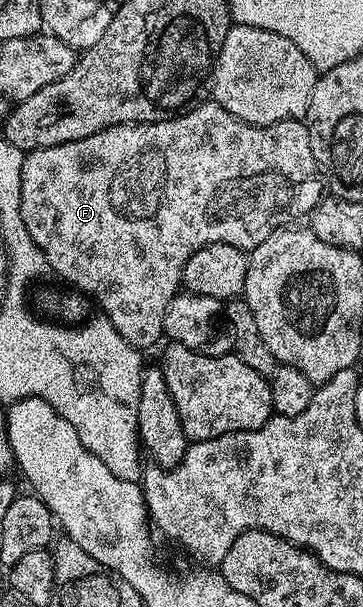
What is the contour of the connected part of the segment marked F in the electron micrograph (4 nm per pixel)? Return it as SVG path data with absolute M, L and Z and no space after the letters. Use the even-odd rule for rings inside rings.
M205 103L196 109L175 117L169 121L149 121L147 123L129 123L127 125L111 125L108 129L98 131L86 139L78 139L70 143L62 143L58 147L33 149L25 152L21 173L22 187L22 223L26 223L26 231L30 231L30 239L38 243L49 270L61 277L73 290L87 295L93 302L101 305L103 316L136 349L147 351L151 345L159 346L164 337L164 316L166 307L170 307L170 299L181 292L184 279L184 264L194 251L207 245L221 241L245 251L258 247L260 241L266 239L274 231L297 224L299 217L307 218L315 205L320 202L326 185L322 180L322 170L316 162L314 151L310 151L310 135L304 121L283 121L273 125L247 125L230 111L215 103Z

